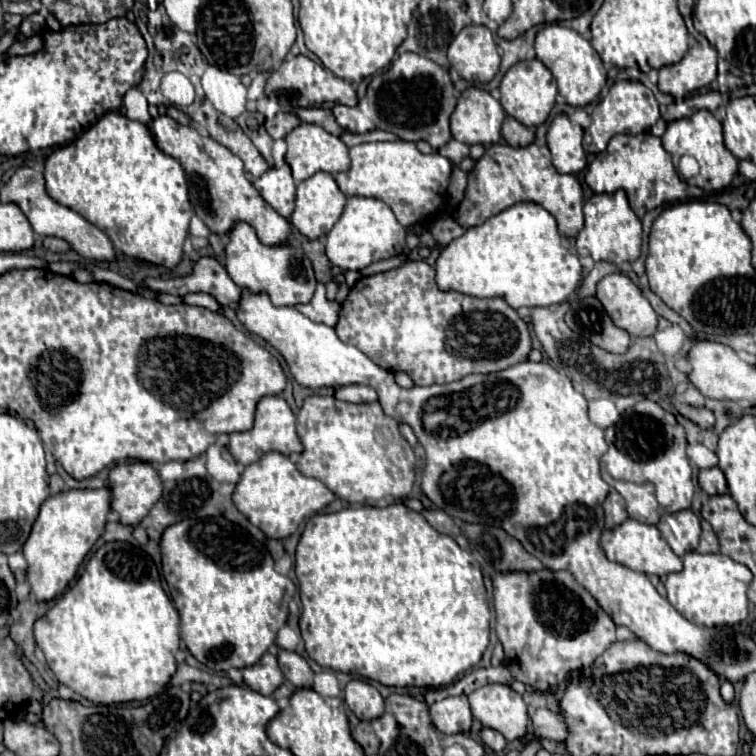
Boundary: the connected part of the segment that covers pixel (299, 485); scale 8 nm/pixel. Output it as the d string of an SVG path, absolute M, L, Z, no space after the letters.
M268 452L258 462L246 466L232 494L236 508L268 538L286 538L294 534L304 518L320 512L334 498L332 490L328 490L320 480L300 474L296 464L280 452Z

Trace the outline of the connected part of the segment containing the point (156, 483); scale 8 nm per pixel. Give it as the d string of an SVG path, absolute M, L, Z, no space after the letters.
M122 462L110 470L110 488L112 488L112 510L120 514L120 522L134 526L138 524L148 510L160 500L162 496L162 480L158 470L148 462Z

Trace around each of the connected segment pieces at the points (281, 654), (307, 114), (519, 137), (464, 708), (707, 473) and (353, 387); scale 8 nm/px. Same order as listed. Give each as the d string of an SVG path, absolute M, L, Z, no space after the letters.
M278 646L276 656L278 656L278 666L280 666L284 678L288 678L296 688L310 688L312 686L314 672L300 654Z
M294 108L294 114L302 120L302 122L312 122L322 126L324 130L328 130L330 134L340 136L344 130L336 124L332 112L328 108Z
M506 116L504 126L502 126L502 138L510 144L510 146L528 146L534 142L534 130L520 124L518 120Z
M448 696L440 702L430 706L430 718L434 726L444 734L458 734L468 732L472 726L472 712L468 698L462 696Z
M720 468L700 470L698 482L700 482L700 488L702 488L706 494L726 494L726 492L728 492L728 488L726 488L726 478L724 478L724 474L722 474Z
M350 384L350 386L336 388L334 398L344 400L344 402L374 402L374 400L378 400L378 396L372 388L360 386L360 384Z

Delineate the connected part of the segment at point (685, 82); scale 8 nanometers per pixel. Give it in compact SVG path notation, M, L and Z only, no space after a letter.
M709 43L692 44L688 54L672 66L660 68L658 88L664 94L682 98L717 77L718 53Z

